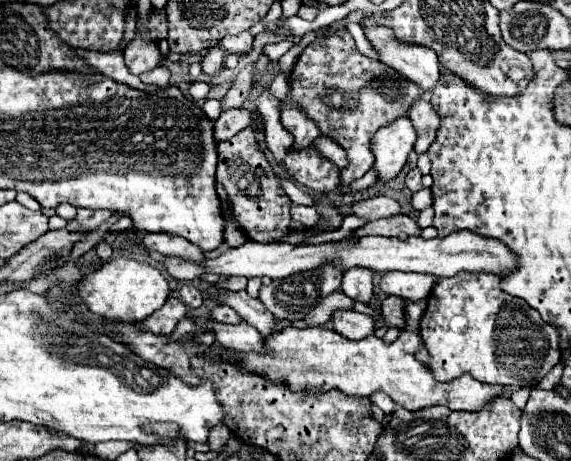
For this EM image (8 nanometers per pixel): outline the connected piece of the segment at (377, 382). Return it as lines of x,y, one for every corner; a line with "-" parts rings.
406,301
406,325
400,337
392,343
384,343
384,339
376,337
374,333
360,341
354,341
328,327
286,327
276,337
266,337
268,347
274,351
272,355
232,351
232,355
226,355
226,359
238,359
246,371
256,371
270,381
282,381
296,391
340,389
348,395
358,397
370,397
374,391
384,391
388,397
392,397
394,403
410,411
418,411
430,405
444,405
456,411
478,411
490,405
492,399
506,395
508,389
504,385
480,383
470,373
464,373
462,377
448,383
436,381
432,369
416,359
414,353
418,345
422,345
419,323
427,301

